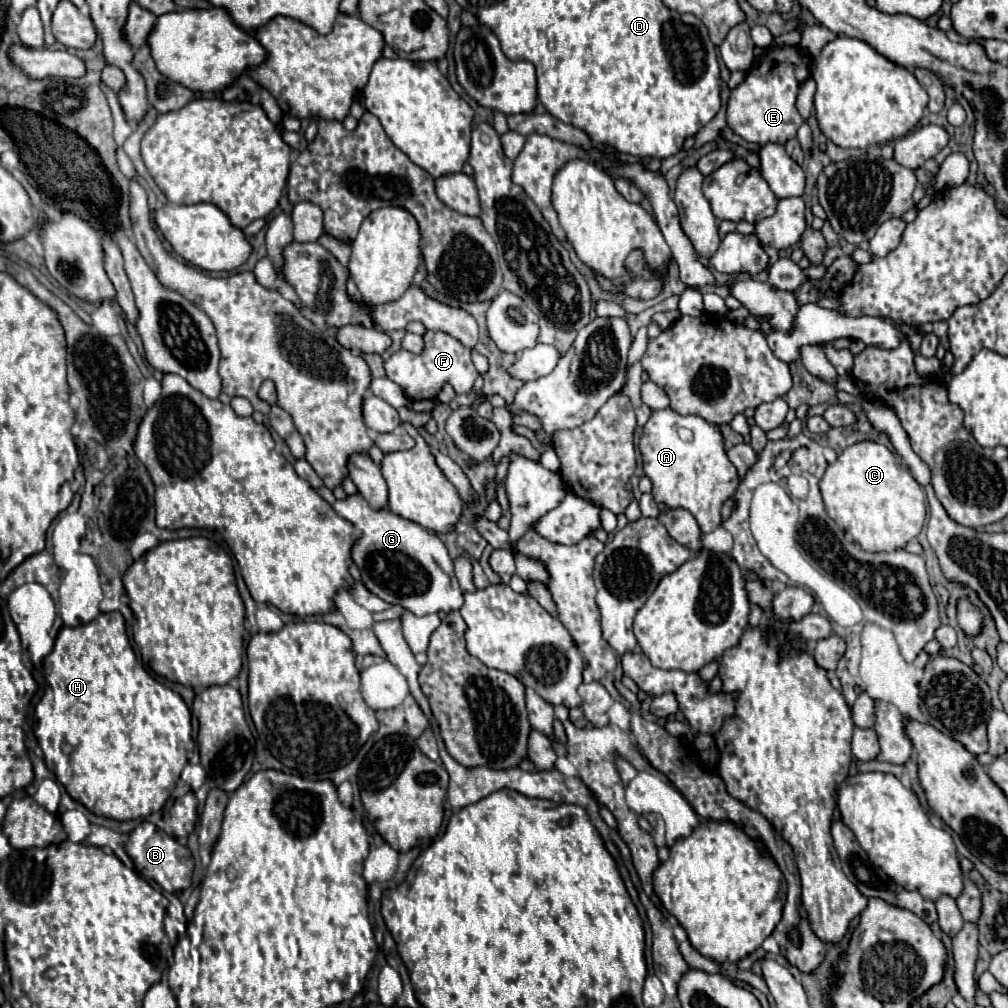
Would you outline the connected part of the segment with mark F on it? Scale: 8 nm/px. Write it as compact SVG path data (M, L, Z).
M426 330L422 338L424 338L424 350L420 354L398 350L384 362L386 378L396 382L406 392L406 398L412 402L436 398L444 384L450 384L456 394L470 392L474 386L474 380L478 378L478 372L470 358L470 348L466 348L454 336L438 330Z

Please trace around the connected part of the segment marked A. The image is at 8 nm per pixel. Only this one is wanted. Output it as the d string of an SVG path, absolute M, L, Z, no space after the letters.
M672 408L654 410L644 426L638 448L644 460L644 474L652 482L652 496L658 504L666 504L672 510L688 510L704 534L720 526L722 504L734 496L740 478L726 456L724 440L716 426L696 416L680 416Z

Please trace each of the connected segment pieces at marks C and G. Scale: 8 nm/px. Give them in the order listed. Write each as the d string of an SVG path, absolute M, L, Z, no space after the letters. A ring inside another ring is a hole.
M858 442L848 446L834 464L830 464L820 480L820 492L826 504L828 516L848 532L866 552L892 552L904 548L912 538L916 538L926 520L926 492L914 480L908 468L904 468L894 452L876 442Z
M360 492L334 502L334 510L362 532L352 546L352 560L360 570L362 584L374 596L388 604L398 604L416 616L462 608L464 596L454 576L452 558L434 532L428 532L416 522L404 520L386 508L370 508Z

